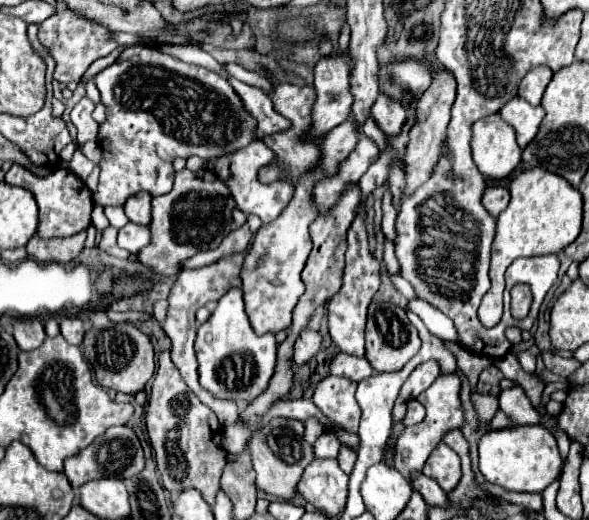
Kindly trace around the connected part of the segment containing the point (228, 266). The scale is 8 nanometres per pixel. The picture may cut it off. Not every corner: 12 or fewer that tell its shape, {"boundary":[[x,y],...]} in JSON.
{"boundary":[[244,253],[182,271],[168,297],[164,331],[172,361],[222,425],[234,401],[198,383],[196,311],[240,287]]}

